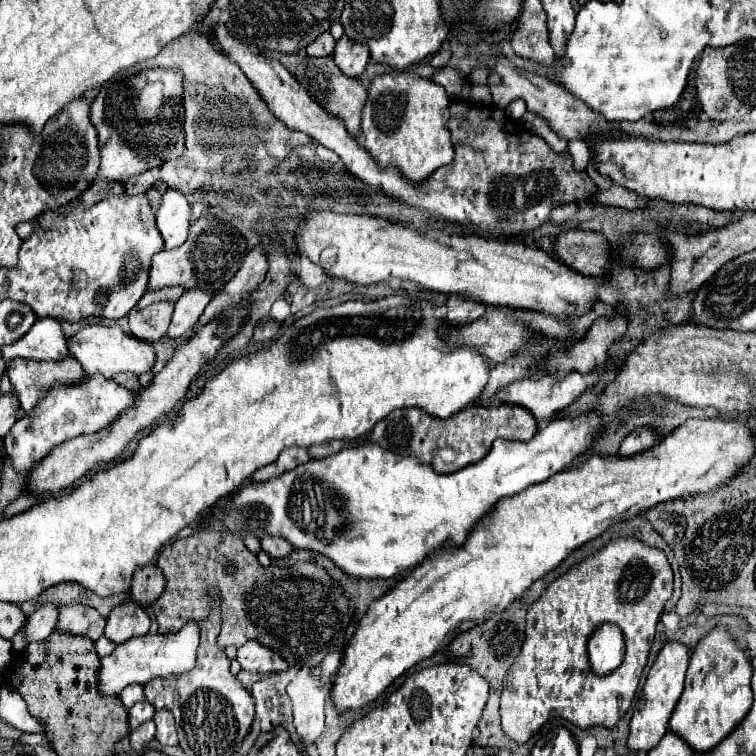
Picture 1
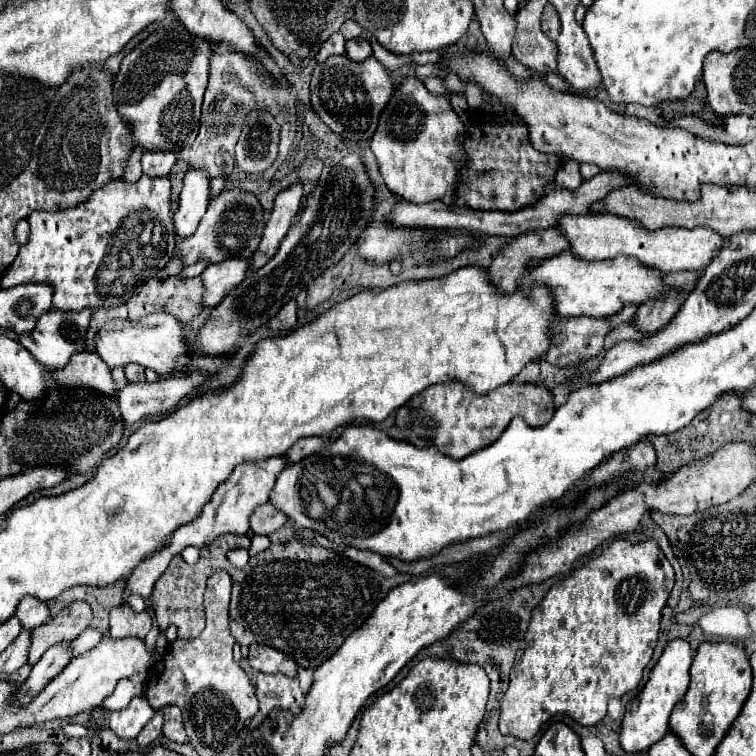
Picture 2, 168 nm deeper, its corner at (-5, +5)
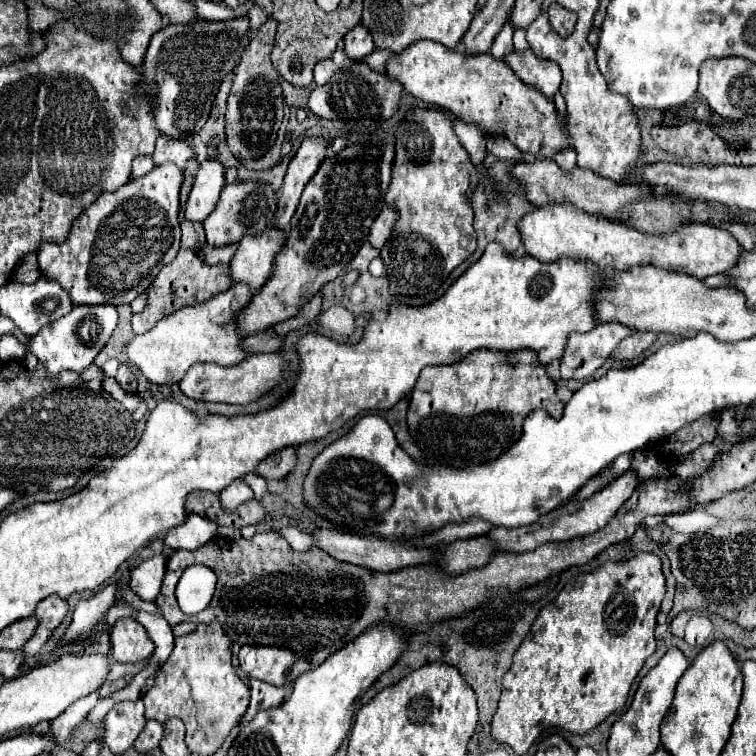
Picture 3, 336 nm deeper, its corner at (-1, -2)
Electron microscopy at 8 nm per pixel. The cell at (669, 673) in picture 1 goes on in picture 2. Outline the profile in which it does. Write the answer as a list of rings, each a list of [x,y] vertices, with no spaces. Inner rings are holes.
[[[672,640],[664,648],[660,660],[652,668],[648,682],[640,690],[640,704],[638,712],[628,712],[622,718],[622,730],[620,730],[620,746],[626,752],[644,752],[652,744],[664,738],[668,732],[668,718],[672,708],[678,704],[678,700],[686,694],[688,682],[690,682],[690,664],[692,664],[692,648],[686,640]]]

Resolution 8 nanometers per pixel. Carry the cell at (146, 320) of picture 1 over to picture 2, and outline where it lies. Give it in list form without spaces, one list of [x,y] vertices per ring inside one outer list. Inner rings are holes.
[[[170,276],[164,282],[150,280],[134,294],[126,306],[132,320],[140,320],[142,316],[154,312],[168,312],[176,316],[180,322],[190,322],[204,310],[204,286],[202,278],[182,278]]]

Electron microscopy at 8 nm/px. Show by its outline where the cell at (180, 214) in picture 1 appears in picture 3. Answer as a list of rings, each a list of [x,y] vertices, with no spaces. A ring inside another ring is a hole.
[[[216,161],[200,163],[186,203],[186,221],[202,221],[216,207],[224,187],[224,167]]]

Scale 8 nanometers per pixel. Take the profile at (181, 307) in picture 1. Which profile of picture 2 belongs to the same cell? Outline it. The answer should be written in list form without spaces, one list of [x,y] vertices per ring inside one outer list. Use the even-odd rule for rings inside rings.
[[[232,256],[228,260],[222,260],[220,264],[210,264],[204,272],[202,272],[202,280],[204,280],[204,306],[214,308],[220,304],[220,300],[234,290],[238,284],[242,284],[242,280],[246,278],[250,270],[250,258],[242,258],[242,256]]]

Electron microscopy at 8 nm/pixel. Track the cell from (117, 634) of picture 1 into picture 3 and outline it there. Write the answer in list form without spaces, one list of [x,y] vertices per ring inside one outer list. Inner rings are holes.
[[[118,619],[110,629],[112,657],[118,663],[136,663],[154,651],[154,643],[146,629],[134,619]]]

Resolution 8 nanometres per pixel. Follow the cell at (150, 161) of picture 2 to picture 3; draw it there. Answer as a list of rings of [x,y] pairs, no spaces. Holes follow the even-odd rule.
[[[160,135],[156,141],[156,149],[150,157],[152,157],[154,165],[174,163],[176,167],[184,169],[190,155],[192,155],[192,149],[186,141],[176,141],[176,139],[168,139],[168,137]]]

